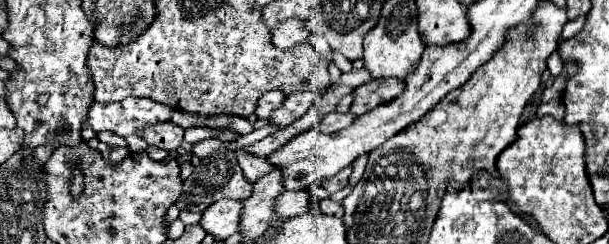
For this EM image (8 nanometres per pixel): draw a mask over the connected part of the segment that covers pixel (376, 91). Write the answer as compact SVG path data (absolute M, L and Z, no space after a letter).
M374 79L374 81L368 81L368 83L360 85L354 91L354 101L352 101L350 111L354 115L364 115L370 109L394 99L398 93L402 93L402 89L404 89L404 83L400 79Z

